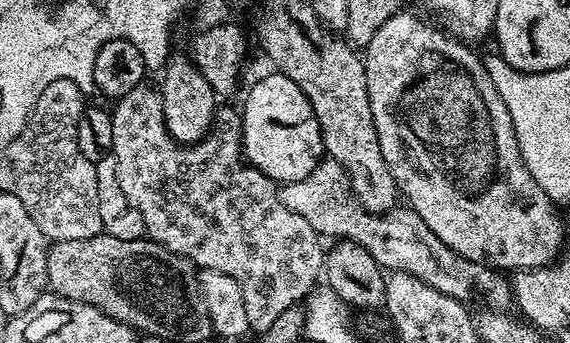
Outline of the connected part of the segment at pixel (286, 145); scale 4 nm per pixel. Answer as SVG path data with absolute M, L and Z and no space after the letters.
M269 72L246 94L246 103L240 106L242 120L242 153L251 166L255 166L264 176L268 176L276 184L304 180L318 162L324 158L322 133L316 120L316 112L312 112L312 104L308 104L308 96L300 92L300 88L288 76L277 72Z

